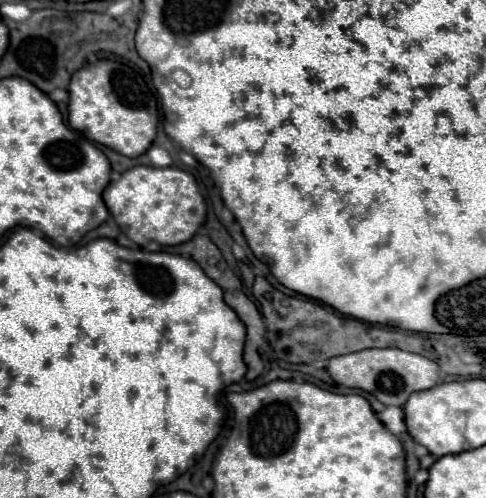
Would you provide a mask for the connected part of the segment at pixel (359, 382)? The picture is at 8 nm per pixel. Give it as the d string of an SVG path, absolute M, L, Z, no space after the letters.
M365 349L333 357L329 359L327 371L335 383L351 389L363 389L375 395L375 399L379 399L383 405L397 405L397 407L403 407L411 393L427 391L439 383L437 363L429 361L423 355L415 355L401 349Z

